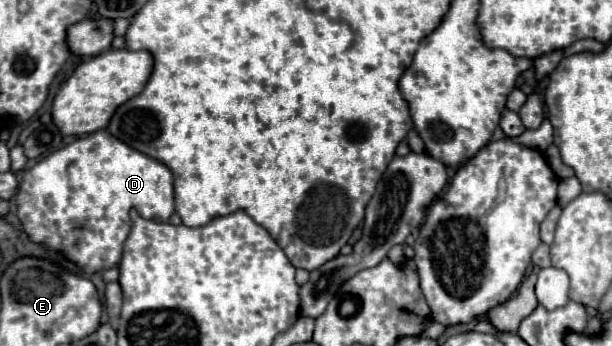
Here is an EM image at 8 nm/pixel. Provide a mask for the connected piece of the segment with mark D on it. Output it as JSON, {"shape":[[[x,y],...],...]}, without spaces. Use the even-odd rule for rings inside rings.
{"shape":[[[107,129],[79,137],[63,149],[51,153],[43,161],[25,171],[17,189],[17,215],[35,243],[45,243],[65,253],[85,273],[103,271],[115,267],[121,259],[123,243],[131,231],[131,209],[141,217],[167,223],[173,209],[173,173],[159,161],[139,153],[113,137]]]}

